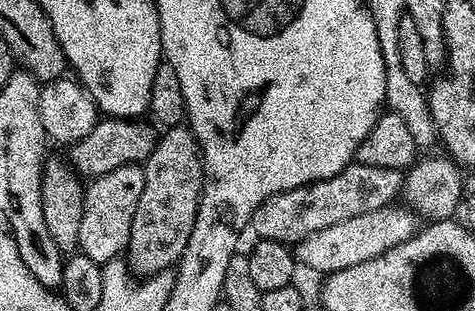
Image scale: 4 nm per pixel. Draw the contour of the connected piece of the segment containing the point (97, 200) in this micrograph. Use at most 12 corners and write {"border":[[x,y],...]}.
{"border":[[143,166],[90,179],[79,250],[100,264],[126,251]]}

